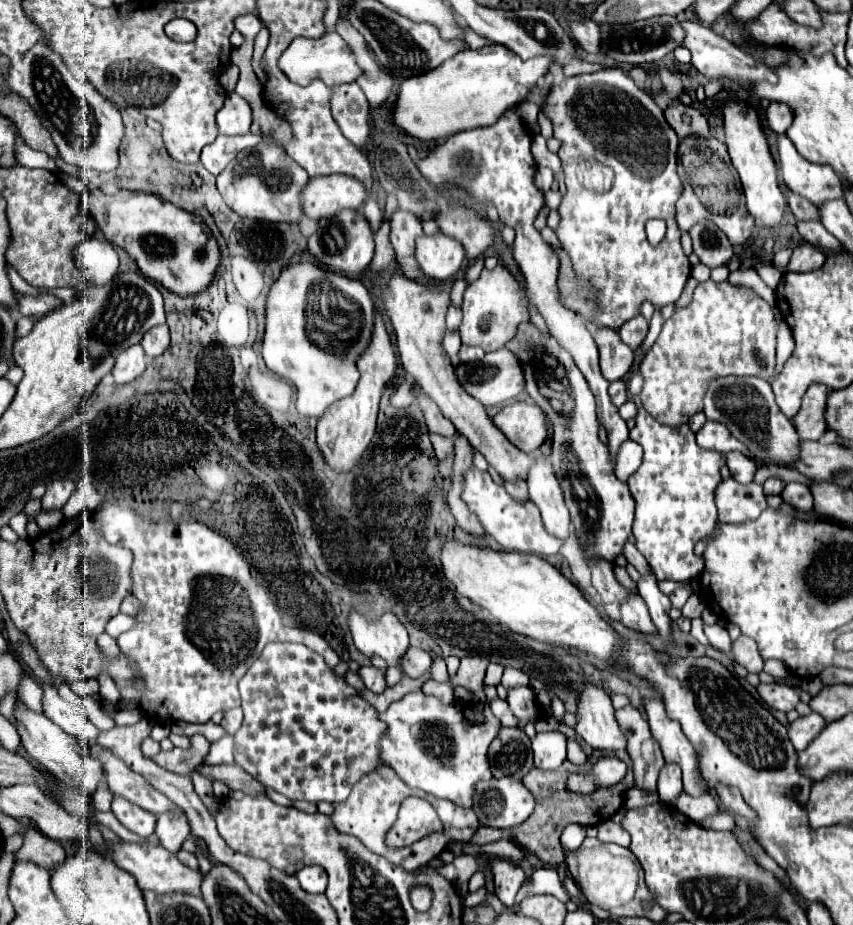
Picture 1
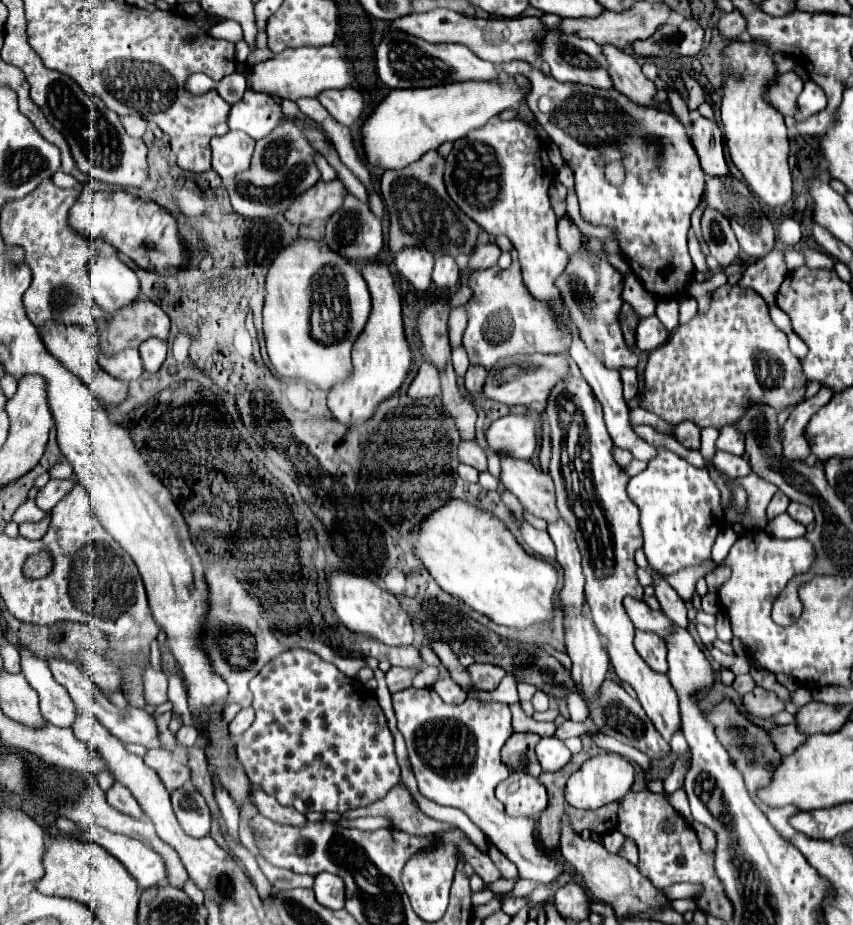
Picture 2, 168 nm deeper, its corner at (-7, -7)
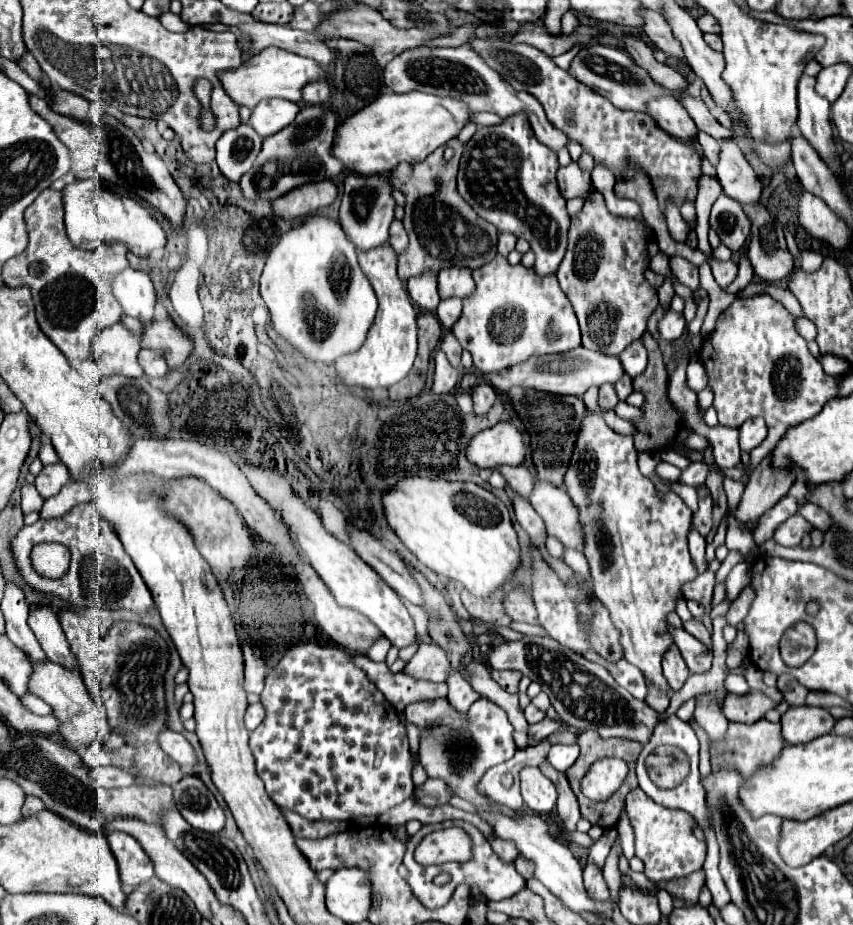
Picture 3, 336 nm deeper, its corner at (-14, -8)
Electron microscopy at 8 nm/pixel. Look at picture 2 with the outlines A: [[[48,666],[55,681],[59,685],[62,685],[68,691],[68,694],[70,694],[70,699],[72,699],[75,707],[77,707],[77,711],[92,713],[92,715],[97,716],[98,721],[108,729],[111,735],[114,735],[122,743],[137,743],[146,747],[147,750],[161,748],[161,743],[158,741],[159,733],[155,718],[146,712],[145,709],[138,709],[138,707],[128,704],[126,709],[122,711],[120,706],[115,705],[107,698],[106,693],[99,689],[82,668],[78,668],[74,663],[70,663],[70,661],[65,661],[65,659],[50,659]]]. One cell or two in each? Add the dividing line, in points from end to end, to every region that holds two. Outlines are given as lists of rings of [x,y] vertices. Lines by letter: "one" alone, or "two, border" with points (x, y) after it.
A: one

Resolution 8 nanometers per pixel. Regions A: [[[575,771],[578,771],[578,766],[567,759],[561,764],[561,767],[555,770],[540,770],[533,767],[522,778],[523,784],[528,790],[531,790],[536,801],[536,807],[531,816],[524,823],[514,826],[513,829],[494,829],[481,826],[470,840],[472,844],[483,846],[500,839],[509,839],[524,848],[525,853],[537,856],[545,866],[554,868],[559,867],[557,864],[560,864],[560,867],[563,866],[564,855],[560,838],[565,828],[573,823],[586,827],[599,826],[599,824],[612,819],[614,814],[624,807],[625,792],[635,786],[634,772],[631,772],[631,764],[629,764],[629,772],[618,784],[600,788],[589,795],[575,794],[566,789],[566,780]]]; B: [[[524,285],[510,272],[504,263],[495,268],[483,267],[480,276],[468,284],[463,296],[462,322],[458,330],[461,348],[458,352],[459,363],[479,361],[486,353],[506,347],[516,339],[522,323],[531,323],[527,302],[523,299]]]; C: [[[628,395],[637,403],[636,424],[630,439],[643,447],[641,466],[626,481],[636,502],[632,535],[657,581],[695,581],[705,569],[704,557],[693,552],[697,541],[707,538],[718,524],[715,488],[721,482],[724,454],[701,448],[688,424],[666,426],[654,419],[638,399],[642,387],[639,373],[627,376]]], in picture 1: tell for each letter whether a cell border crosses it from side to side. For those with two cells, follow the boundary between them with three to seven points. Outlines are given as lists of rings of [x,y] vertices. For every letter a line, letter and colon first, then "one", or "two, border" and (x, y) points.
A: one
B: two, border (462, 345), (477, 345), (485, 353)
C: one

